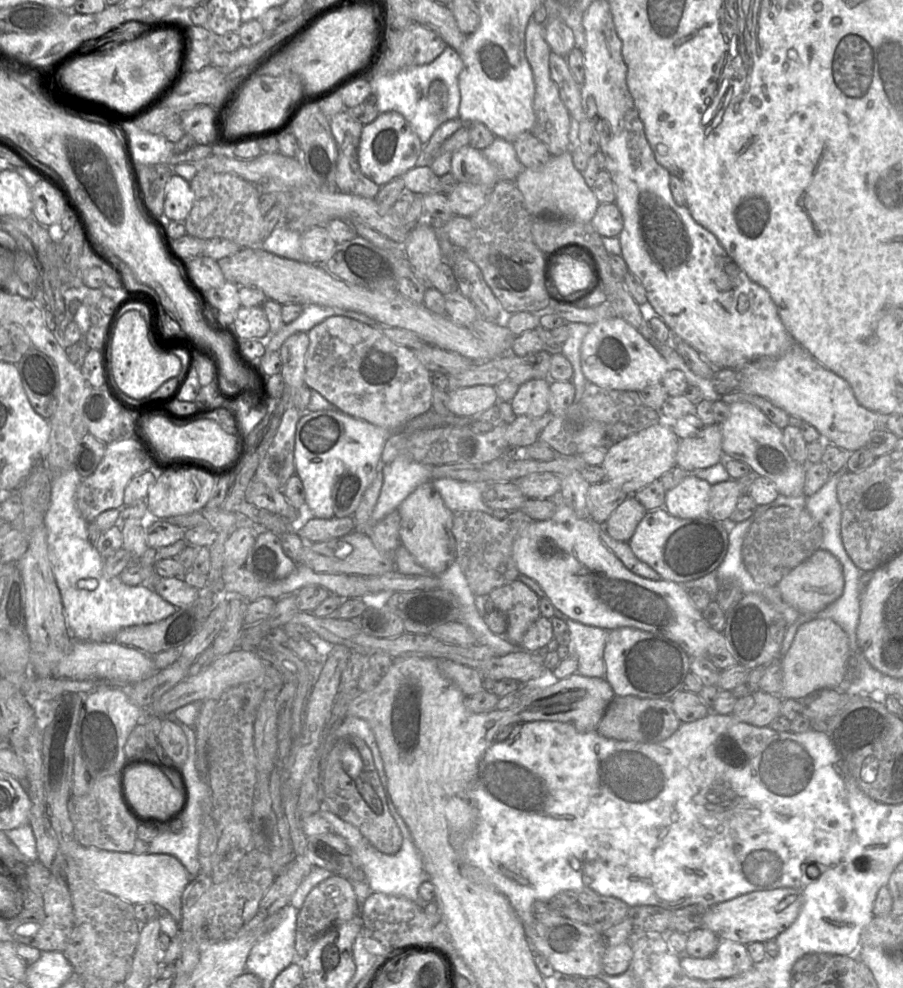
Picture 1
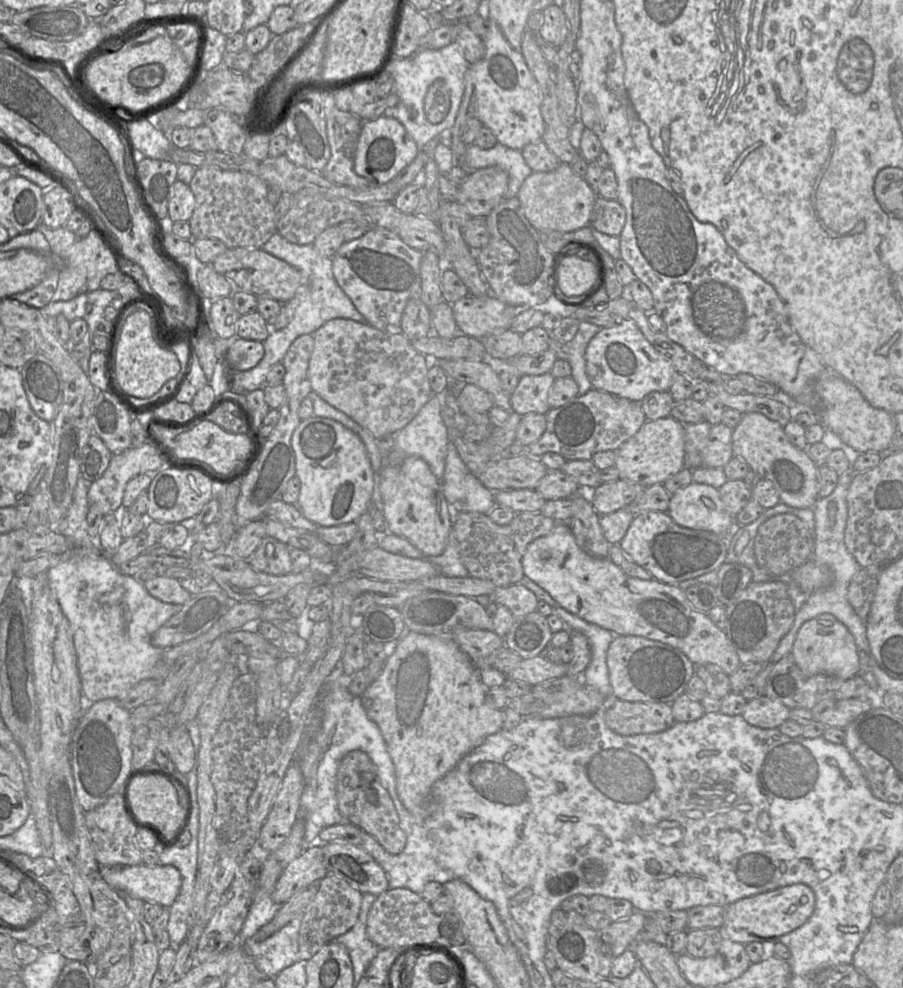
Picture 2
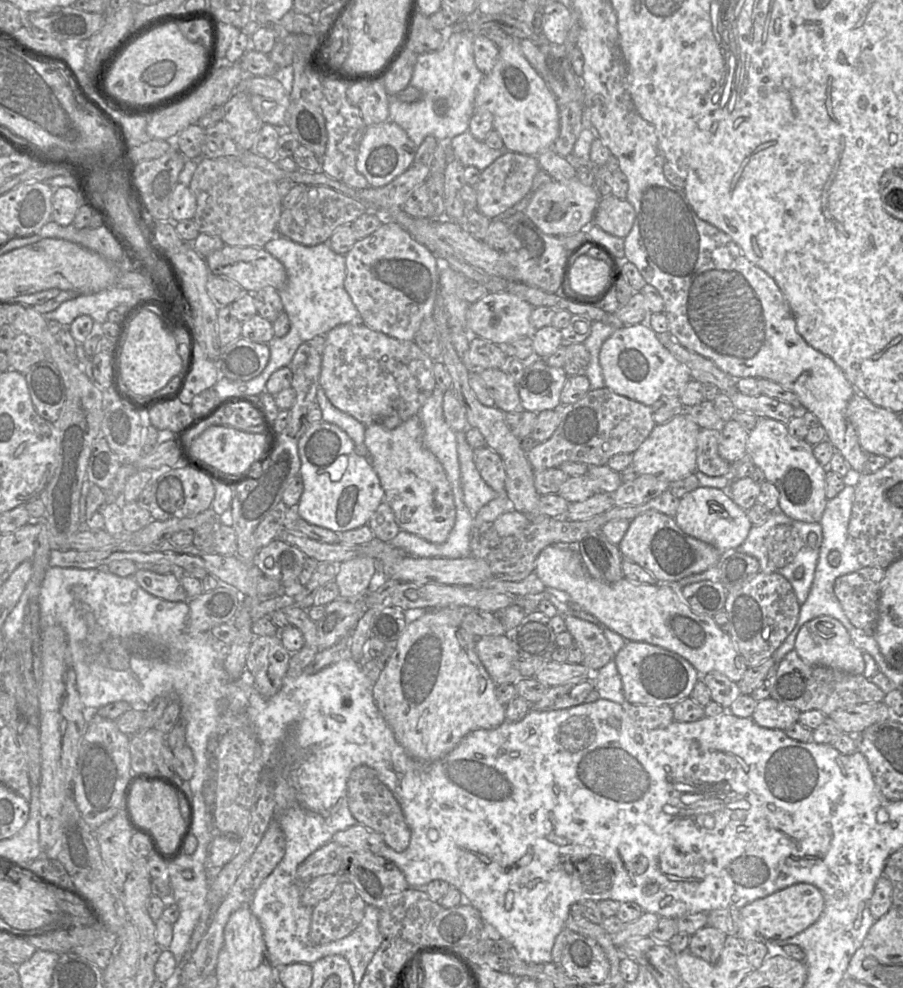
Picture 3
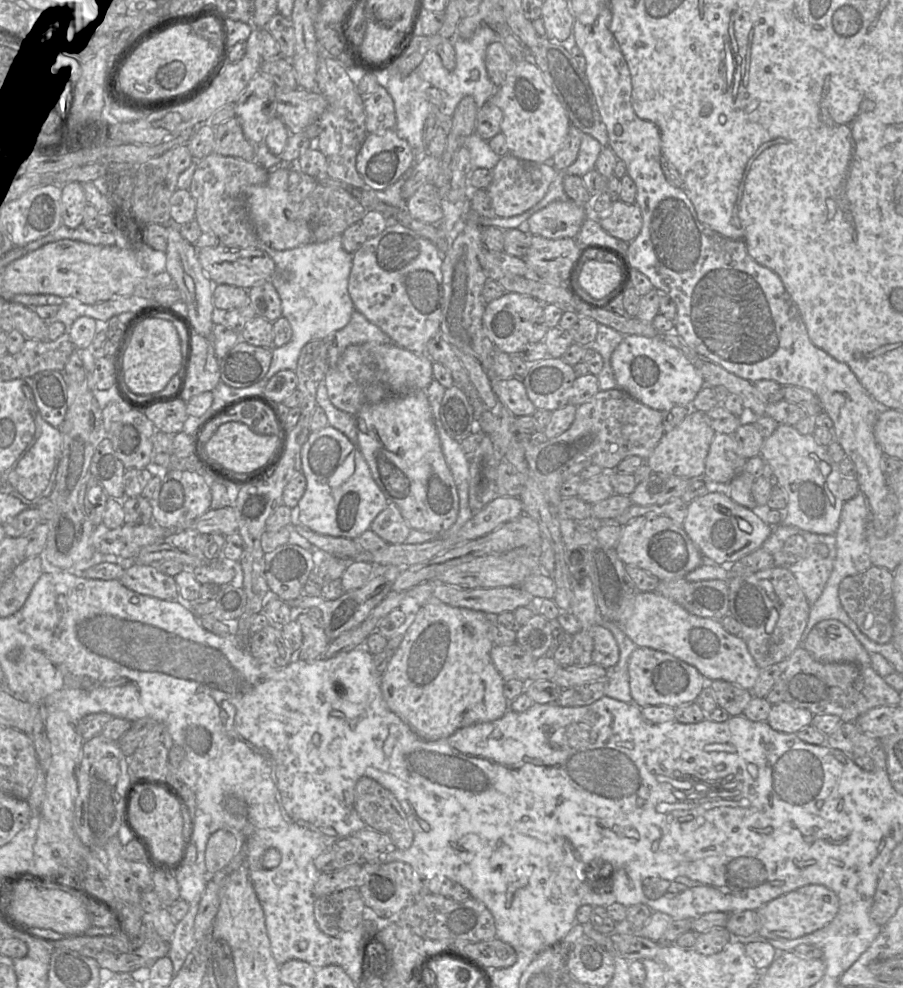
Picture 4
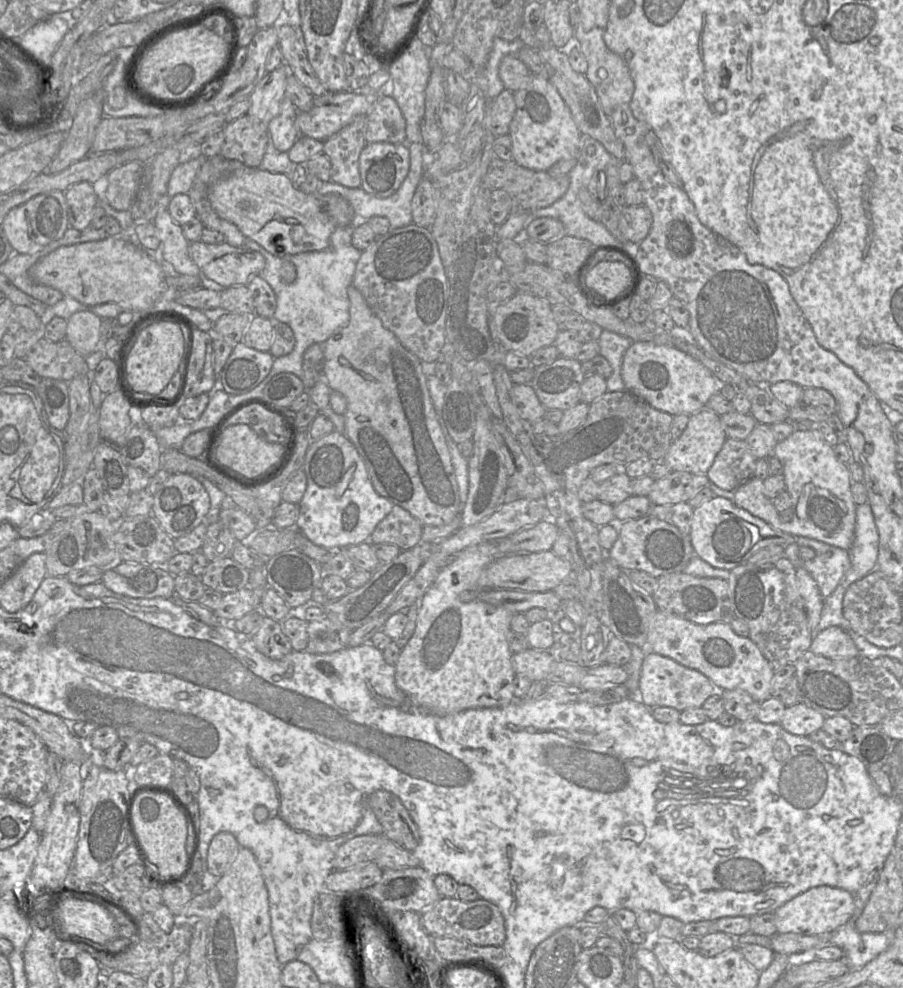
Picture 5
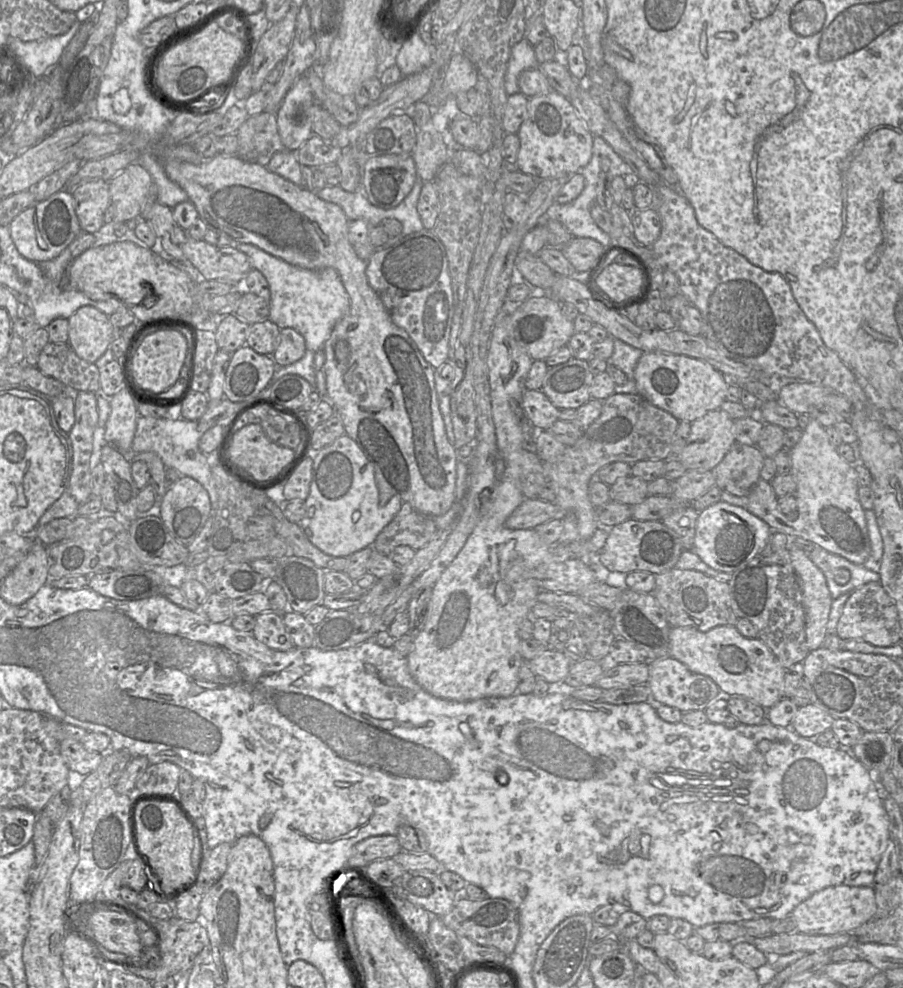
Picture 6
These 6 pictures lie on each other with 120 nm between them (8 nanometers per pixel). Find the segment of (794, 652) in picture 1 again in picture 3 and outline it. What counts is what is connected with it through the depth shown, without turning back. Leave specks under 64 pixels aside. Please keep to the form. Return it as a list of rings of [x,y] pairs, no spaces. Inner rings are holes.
[[[819,616],[805,623],[799,630],[794,650],[810,665],[820,665],[851,675],[864,673],[865,662],[862,650],[857,646],[844,625],[832,616]]]

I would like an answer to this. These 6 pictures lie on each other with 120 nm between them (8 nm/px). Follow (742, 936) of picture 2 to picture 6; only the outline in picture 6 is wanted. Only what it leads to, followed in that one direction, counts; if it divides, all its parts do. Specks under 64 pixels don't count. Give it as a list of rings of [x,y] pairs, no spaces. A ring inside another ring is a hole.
[[[838,885],[826,887],[797,905],[789,915],[800,933],[833,935],[854,930],[871,920],[877,905],[872,886]]]

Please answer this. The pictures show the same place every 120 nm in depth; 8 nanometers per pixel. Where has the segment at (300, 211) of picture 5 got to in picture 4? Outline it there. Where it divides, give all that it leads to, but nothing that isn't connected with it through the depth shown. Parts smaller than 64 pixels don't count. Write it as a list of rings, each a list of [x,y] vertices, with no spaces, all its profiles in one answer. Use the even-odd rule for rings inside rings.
[[[276,167],[269,172],[264,184],[251,185],[243,189],[243,196],[250,219],[261,242],[275,250],[287,250],[312,242],[312,232],[304,220],[290,220],[286,211],[291,203],[291,191],[288,189],[289,170]]]

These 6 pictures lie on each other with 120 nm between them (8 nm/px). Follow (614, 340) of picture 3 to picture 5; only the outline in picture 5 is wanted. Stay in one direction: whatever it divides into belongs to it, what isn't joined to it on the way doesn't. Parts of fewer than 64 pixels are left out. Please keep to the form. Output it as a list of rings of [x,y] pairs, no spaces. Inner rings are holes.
[[[633,342],[623,356],[621,376],[626,391],[670,415],[692,415],[704,409],[710,397],[726,385],[702,363],[685,352],[652,342]]]

